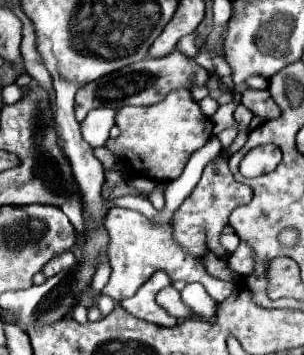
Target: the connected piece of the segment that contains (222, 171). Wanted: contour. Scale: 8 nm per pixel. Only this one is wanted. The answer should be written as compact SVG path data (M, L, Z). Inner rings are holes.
M226 161L208 163L206 169L204 169L204 173L202 173L202 179L198 181L198 185L194 187L194 191L186 197L186 201L178 207L178 211L172 217L174 237L178 239L178 243L182 243L184 249L190 255L196 255L198 259L202 259L204 267L214 277L220 277L220 279L226 279L226 281L236 281L238 279L238 275L234 271L230 271L228 265L226 265L228 253L220 247L218 237L220 237L224 225L228 223L228 215L236 207L246 205L250 199L252 199L252 187L248 187L244 183L238 183L232 177ZM200 251L208 251L208 253L204 253L200 257Z

